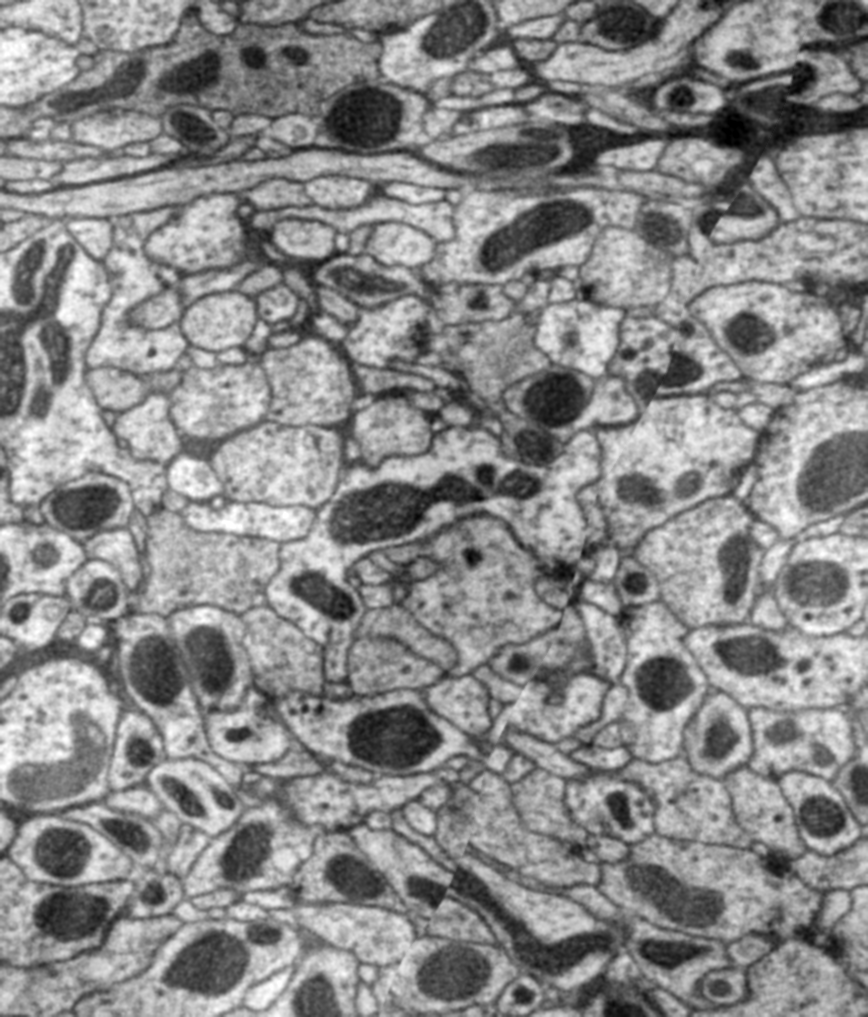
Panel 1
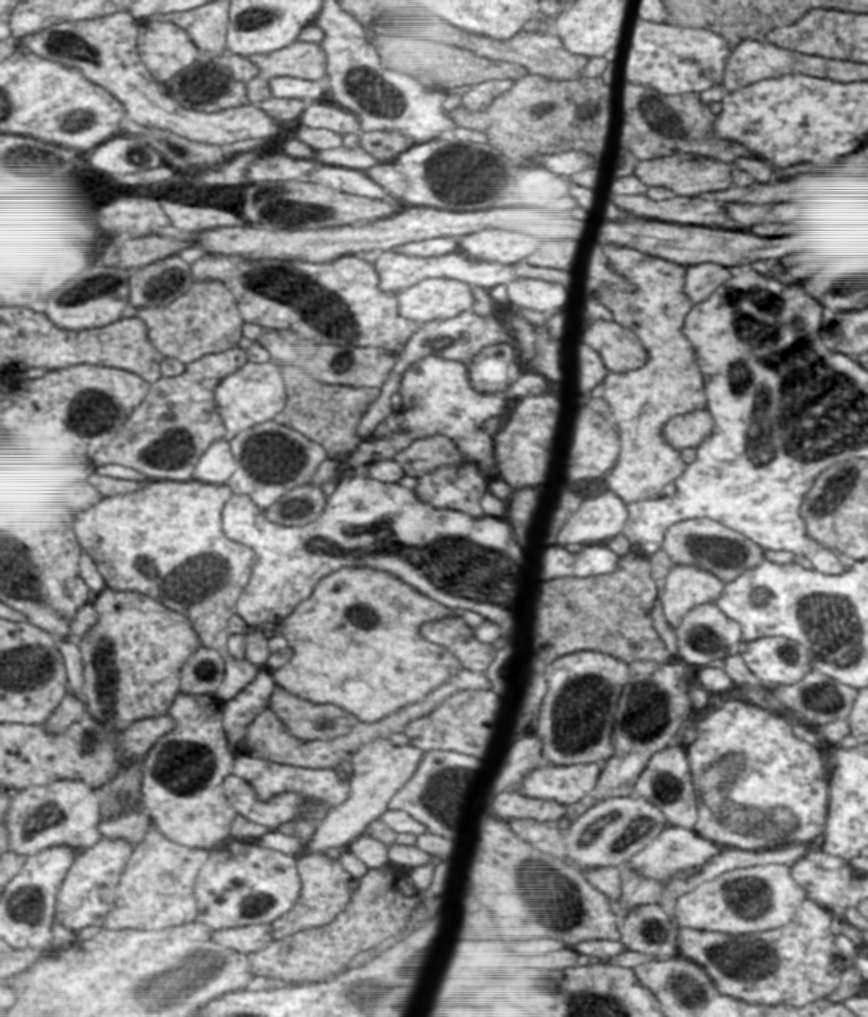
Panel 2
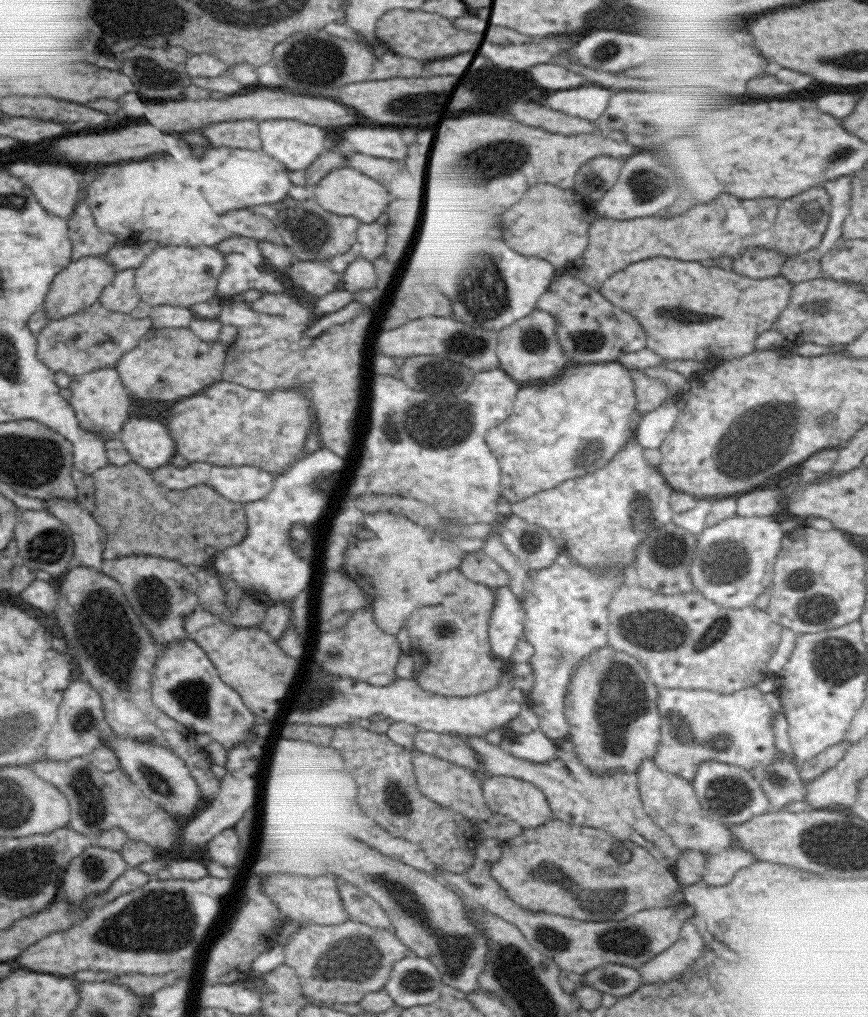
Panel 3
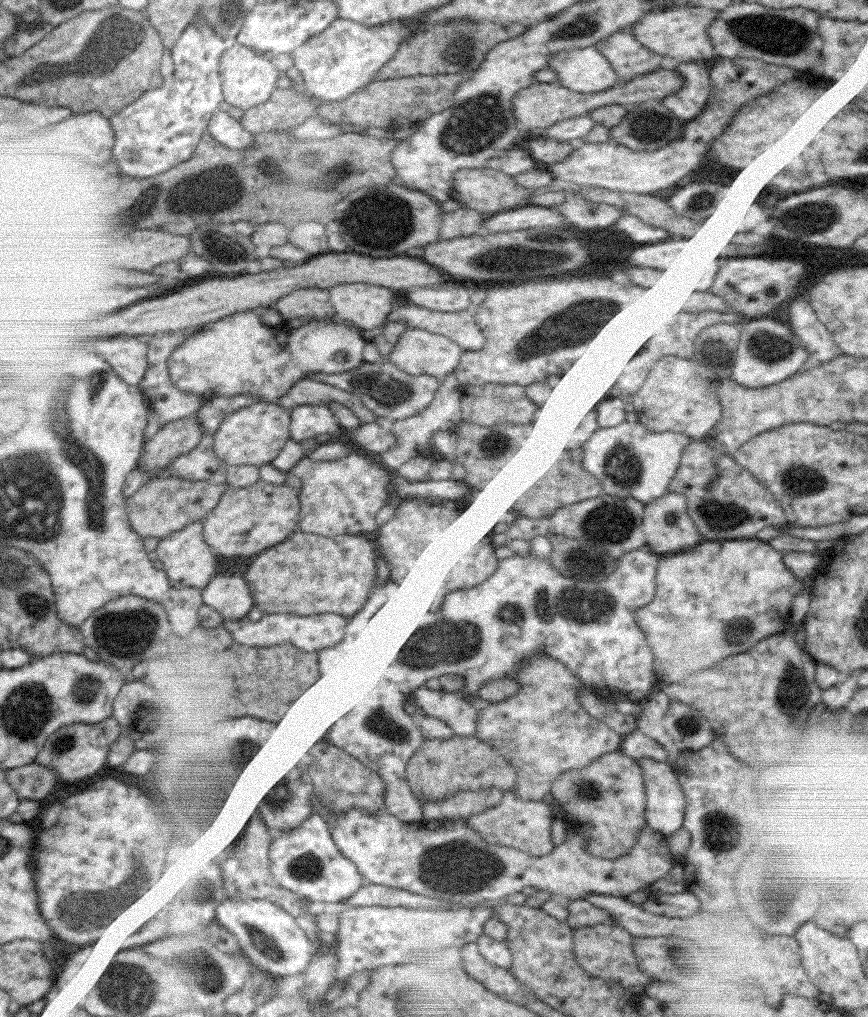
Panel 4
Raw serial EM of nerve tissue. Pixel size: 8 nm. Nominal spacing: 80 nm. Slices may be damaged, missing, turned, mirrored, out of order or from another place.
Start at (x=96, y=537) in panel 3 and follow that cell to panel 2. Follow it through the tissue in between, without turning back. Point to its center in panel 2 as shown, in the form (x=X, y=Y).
(x=687, y=588)

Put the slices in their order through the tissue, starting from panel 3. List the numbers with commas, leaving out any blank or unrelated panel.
3, 4, 1, 2

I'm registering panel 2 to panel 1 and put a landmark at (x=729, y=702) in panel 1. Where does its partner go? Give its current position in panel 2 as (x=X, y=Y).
(x=111, y=788)

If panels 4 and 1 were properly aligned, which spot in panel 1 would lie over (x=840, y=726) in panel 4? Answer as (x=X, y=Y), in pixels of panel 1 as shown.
(x=785, y=580)

